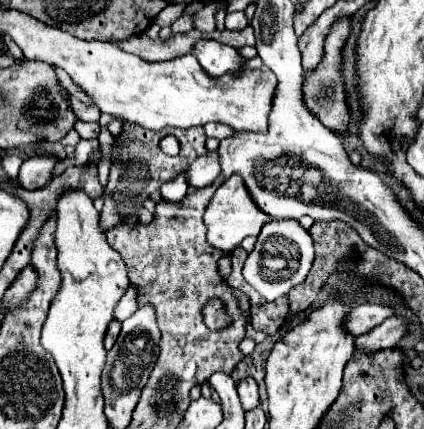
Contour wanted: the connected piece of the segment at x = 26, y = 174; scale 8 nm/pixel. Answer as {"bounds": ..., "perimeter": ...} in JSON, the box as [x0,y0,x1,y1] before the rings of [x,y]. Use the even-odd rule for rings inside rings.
{"bounds":[19,153,61,189],"perimeter":[[[43,153],[43,155],[31,155],[25,157],[21,169],[19,169],[19,183],[25,189],[41,189],[45,183],[49,183],[55,177],[55,167],[61,159]]]}

